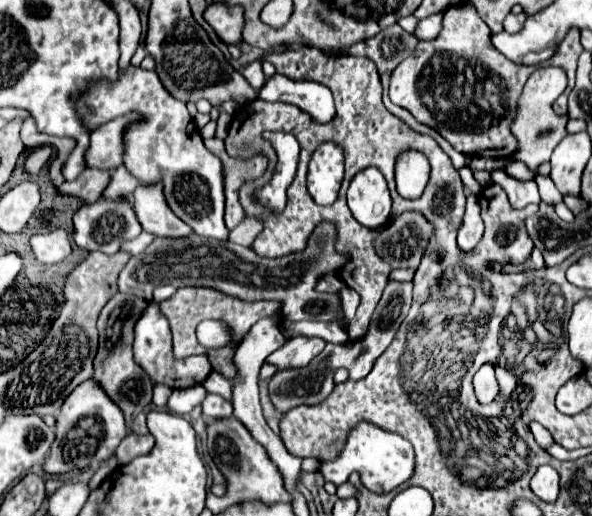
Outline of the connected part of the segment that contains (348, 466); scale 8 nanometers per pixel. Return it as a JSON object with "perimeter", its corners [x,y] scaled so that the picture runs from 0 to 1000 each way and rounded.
{"perimeter":[[[606,818],[590,837],[573,884],[566,891],[542,895],[539,919],[549,926],[549,934],[563,934],[566,942],[576,942],[586,934],[593,915],[606,915],[610,934],[623,953],[654,957],[694,926],[698,899],[701,899],[698,864],[684,849],[677,849],[674,841],[644,833],[640,826],[630,826],[630,818]]]}

